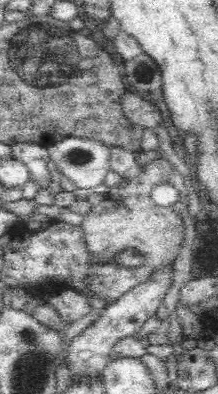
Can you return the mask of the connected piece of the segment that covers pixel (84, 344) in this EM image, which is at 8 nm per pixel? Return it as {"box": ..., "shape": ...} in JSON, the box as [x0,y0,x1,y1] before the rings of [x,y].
{"box":[66,262,173,376],"shape":[[[168,262],[154,272],[148,274],[148,278],[131,288],[118,301],[102,310],[101,315],[68,344],[66,364],[72,374],[89,374],[98,376],[104,370],[111,359],[109,354],[118,339],[134,336],[142,324],[150,317],[156,317],[156,312],[163,304],[165,294],[172,284],[173,262]]]}

